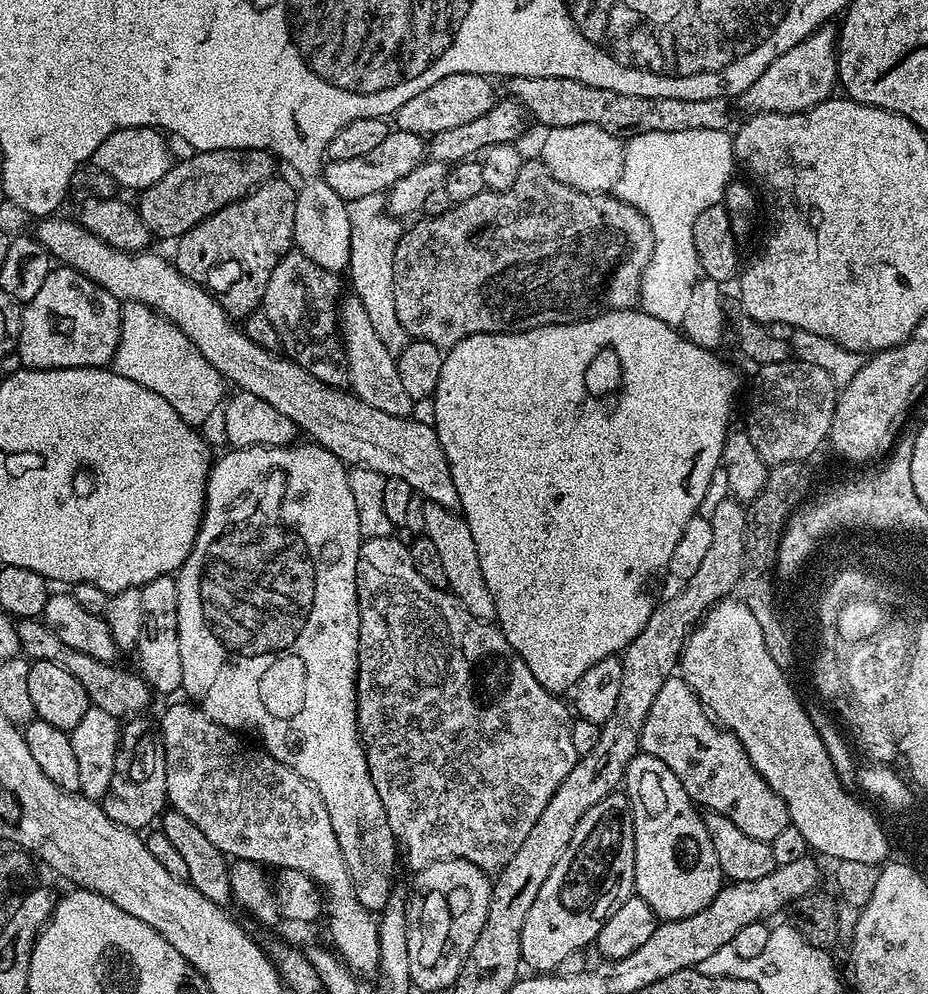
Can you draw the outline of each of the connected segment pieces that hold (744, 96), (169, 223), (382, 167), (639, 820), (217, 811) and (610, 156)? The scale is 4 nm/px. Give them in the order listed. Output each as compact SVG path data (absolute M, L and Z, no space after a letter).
M825 26L819 28L817 32L811 32L798 46L786 50L750 86L738 97L738 104L745 108L748 114L760 112L781 112L790 114L791 112L805 112L807 108L812 108L815 104L821 104L823 100L829 99L833 95L832 91L837 91L838 77L836 75L836 54L838 51L838 32L835 27Z
M206 150L193 151L185 160L177 159L172 168L154 186L139 193L138 211L142 222L153 237L161 236L169 242L186 235L198 222L235 200L248 196L260 184L277 175L278 161L271 152L262 150Z
M392 130L389 131L386 142L362 154L362 158L328 160L322 175L330 190L334 190L334 194L341 196L345 202L366 198L366 194L384 194L394 186L394 182L398 182L398 178L406 178L410 170L424 163L424 144L426 140L423 136L413 132Z
M637 754L630 762L630 766L626 766L622 788L632 803L632 825L636 847L635 895L641 896L661 921L690 918L690 914L706 910L706 906L710 906L710 902L714 902L714 898L720 893L726 877L718 866L718 854L714 854L714 842L710 842L704 817L686 794L682 782L678 782L674 770L670 770L670 766L666 766L666 762L658 758Z
M183 703L170 705L164 717L158 720L160 738L164 741L168 804L194 822L226 857L252 860L261 866L273 864L276 870L298 870L315 880L322 893L322 912L326 920L328 916L331 947L353 973L361 977L371 972L373 975L380 966L377 921L373 913L365 910L362 902L358 902L354 886L350 886L350 870L346 870L346 862L342 862L342 850L338 850L338 838L334 838L334 826L330 826L330 814L326 814L322 798L318 798L310 782L275 760L263 747L251 748L243 744L240 741L243 739L233 729L223 728L211 720L195 703Z
M562 126L543 133L544 145L538 152L539 159L566 186L583 192L611 193L622 174L625 141L602 130L602 126Z

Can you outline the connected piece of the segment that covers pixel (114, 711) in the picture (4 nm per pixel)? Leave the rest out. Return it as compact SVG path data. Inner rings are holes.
M17 619L16 629L20 635L21 653L29 661L54 662L58 666L70 670L70 674L74 674L74 678L78 678L78 682L82 682L82 690L86 690L91 707L106 710L106 714L117 718L136 718L147 713L144 711L147 710L148 703L154 699L154 693L139 671L127 672L124 668L114 668L116 666L107 660L90 658L90 654L82 654L78 650L74 650L74 646L66 646L66 642L62 642L46 627L43 619Z

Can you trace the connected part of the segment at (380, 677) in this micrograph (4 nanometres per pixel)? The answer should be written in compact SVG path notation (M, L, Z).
M395 535L370 536L356 549L356 727L359 743L364 746L364 762L378 790L378 798L382 798L399 851L402 854L404 851L404 860L412 870L424 868L435 860L465 860L492 874L503 868L518 846L526 842L526 834L534 830L538 814L546 810L546 802L550 802L554 790L562 786L566 774L574 770L578 759L574 742L570 742L574 716L557 693L547 692L542 682L530 674L530 666L522 662L495 623L474 618L451 592L430 586L430 582L414 570L408 544L396 539Z

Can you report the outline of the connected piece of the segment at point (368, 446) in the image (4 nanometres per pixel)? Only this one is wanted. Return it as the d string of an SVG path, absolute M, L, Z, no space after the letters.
M60 218L41 219L37 223L40 225L34 229L36 239L49 252L53 261L78 270L83 276L106 289L117 300L142 304L145 308L150 308L163 316L165 320L169 320L175 328L182 330L182 334L186 334L186 338L190 338L190 342L204 355L206 362L210 362L210 366L214 366L214 370L218 370L229 385L237 384L235 387L239 391L254 394L262 398L262 402L270 402L270 406L274 406L278 414L286 414L286 418L290 418L290 422L294 422L303 435L305 432L312 439L309 441L330 450L330 454L339 458L341 464L369 468L385 478L390 476L406 478L406 482L410 482L413 493L423 496L428 504L437 504L449 510L459 509L460 499L458 489L454 486L454 474L450 474L450 462L446 462L442 442L438 442L438 434L431 423L423 424L420 420L414 420L415 418L391 416L376 410L366 402L360 401L351 391L340 392L344 390L314 378L314 374L304 369L304 365L295 364L294 361L280 354L275 356L265 345L255 344L244 333L243 327L236 325L235 328L232 325L235 324L233 317L224 311L224 307L205 288L201 288L193 280L187 280L169 257L167 260L166 257L152 252L153 250L123 252L102 242L94 234L90 234L75 219L56 219Z

